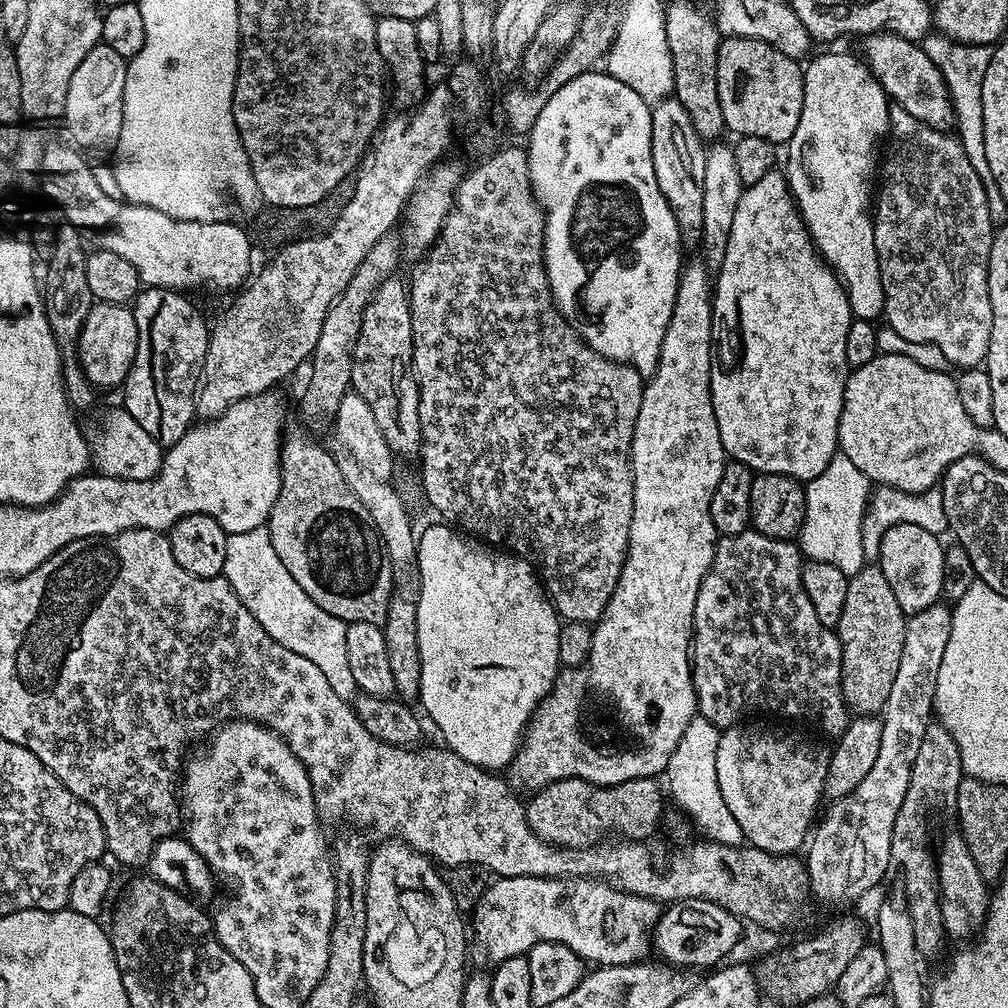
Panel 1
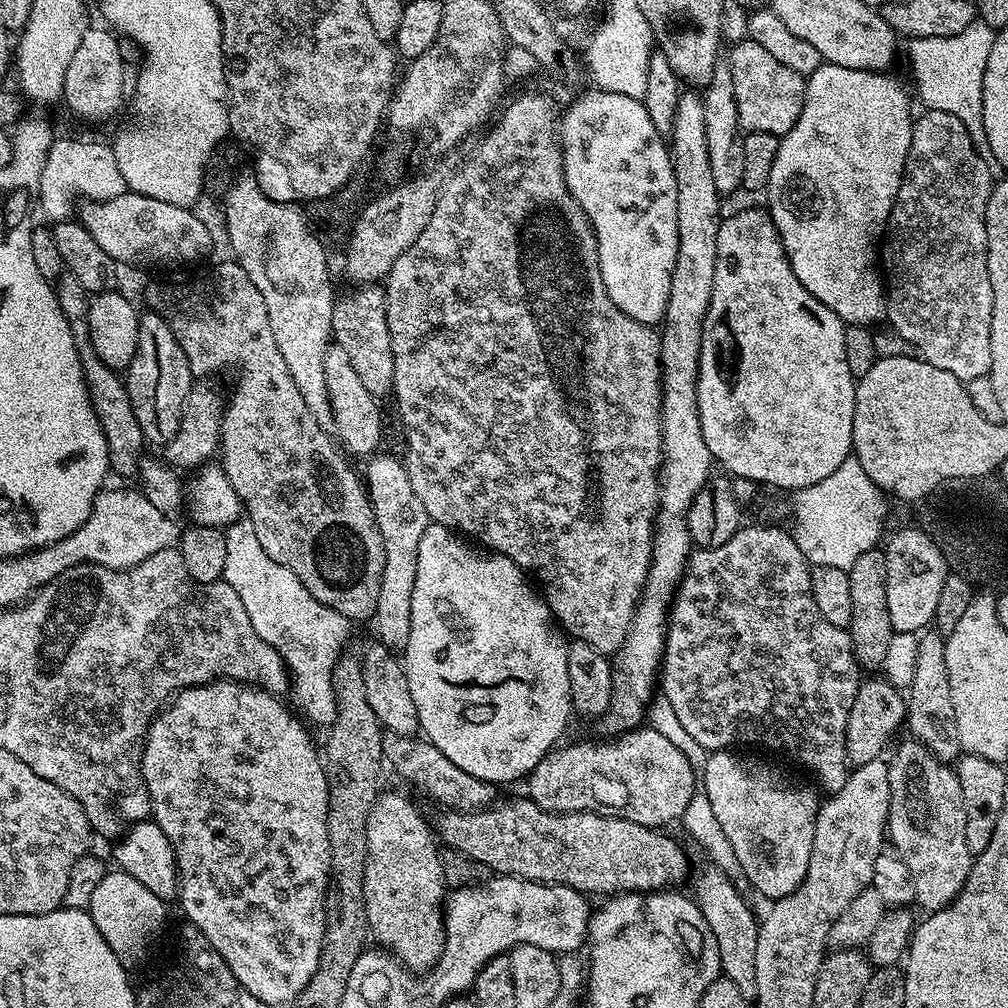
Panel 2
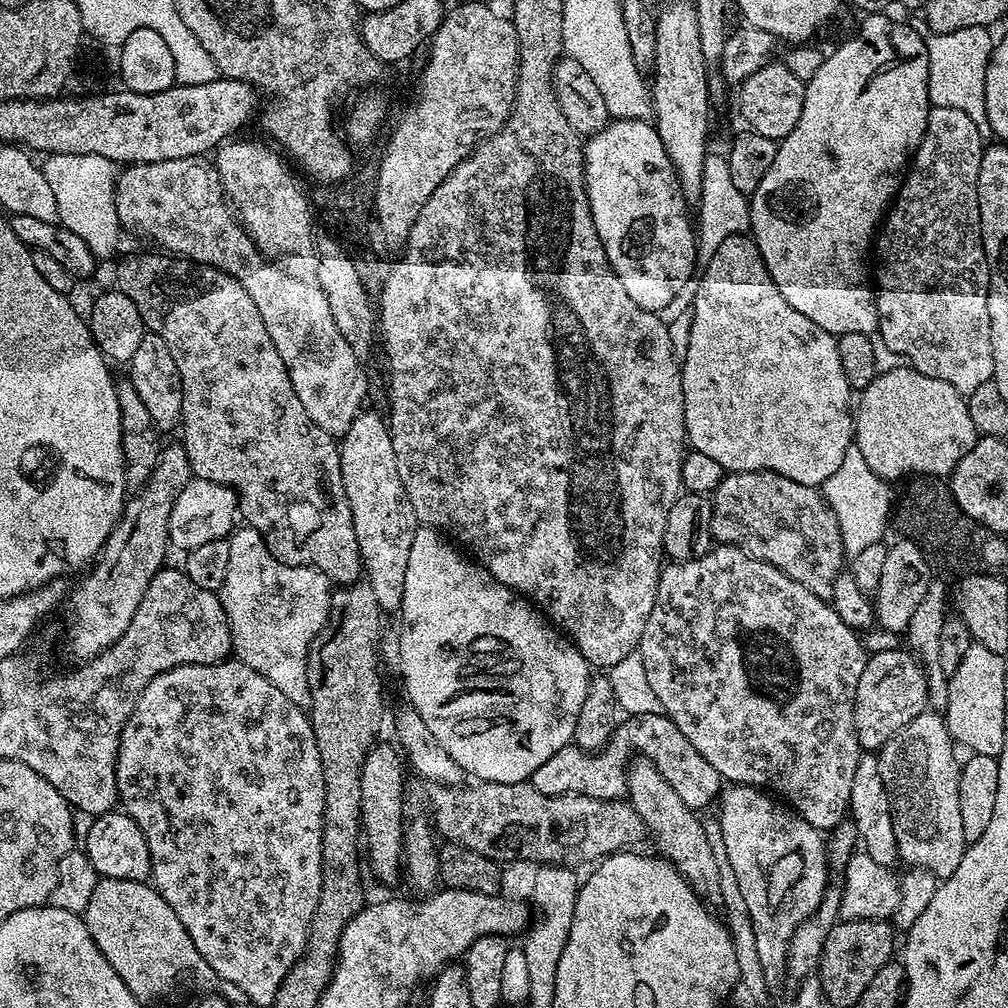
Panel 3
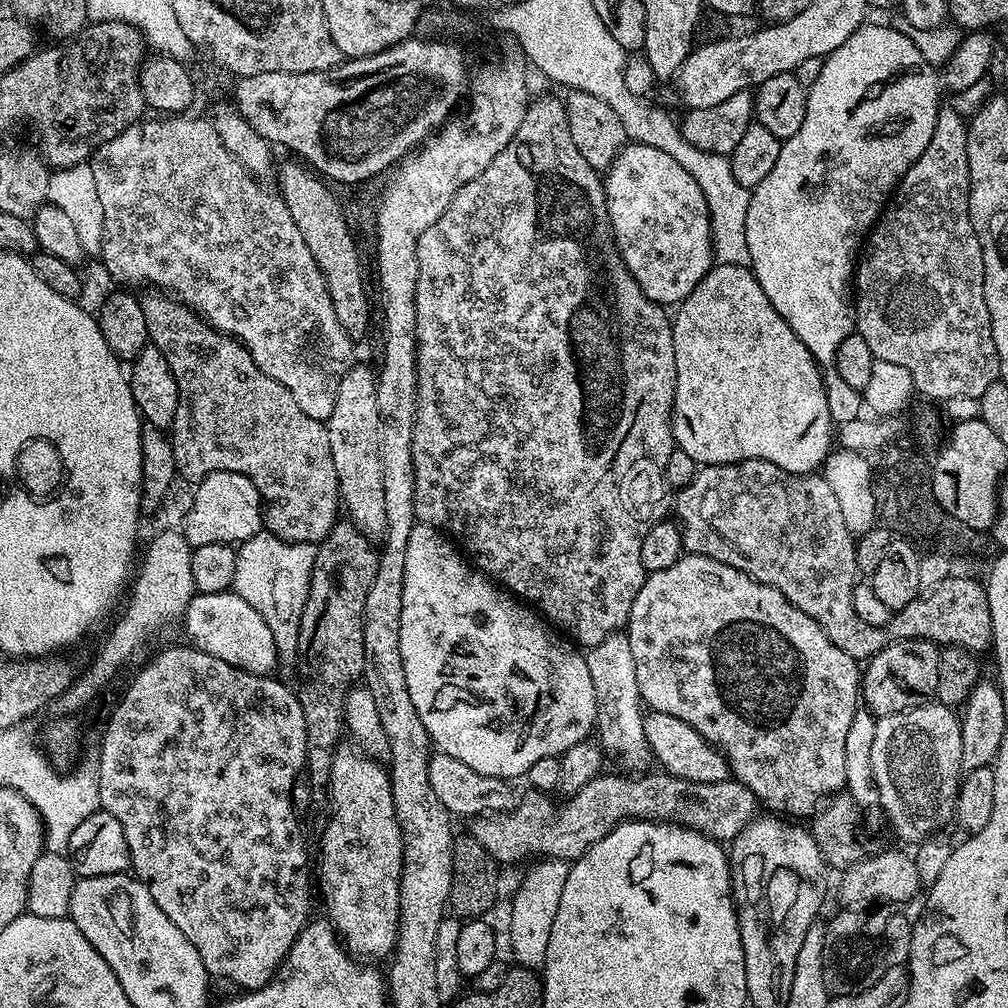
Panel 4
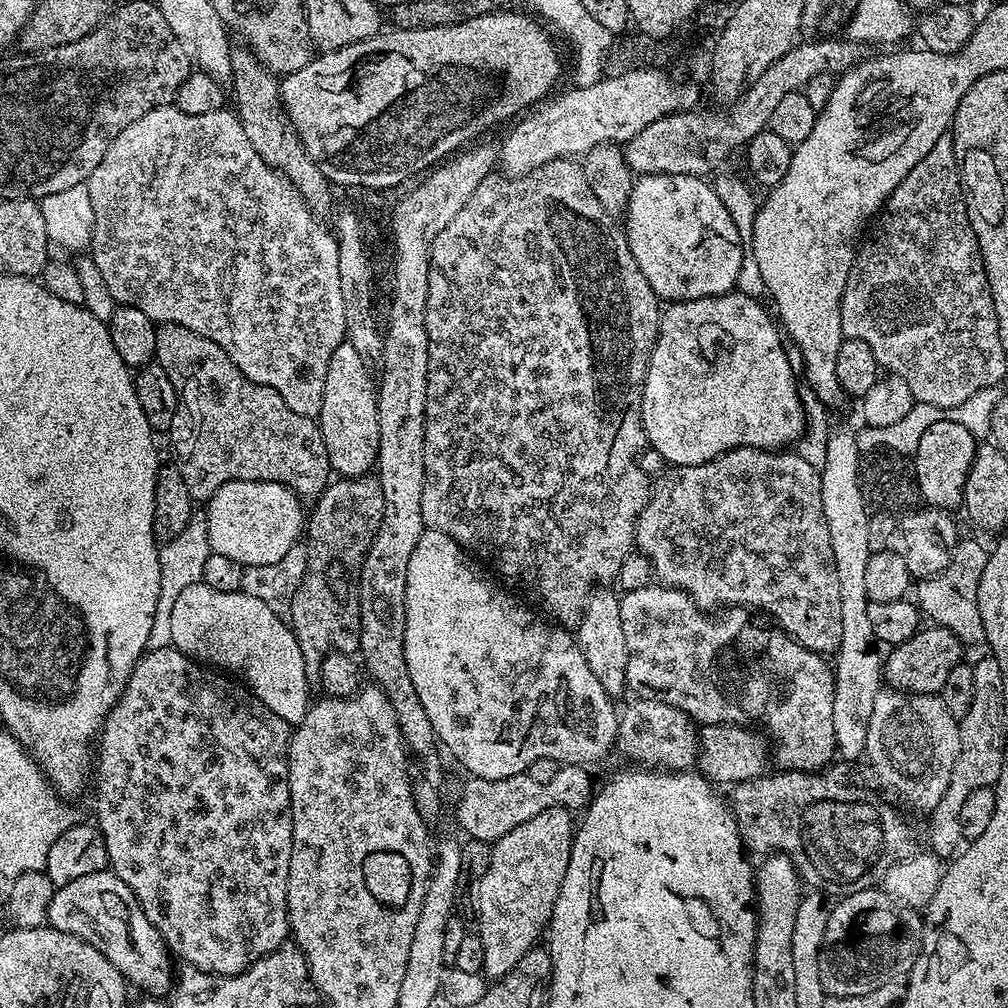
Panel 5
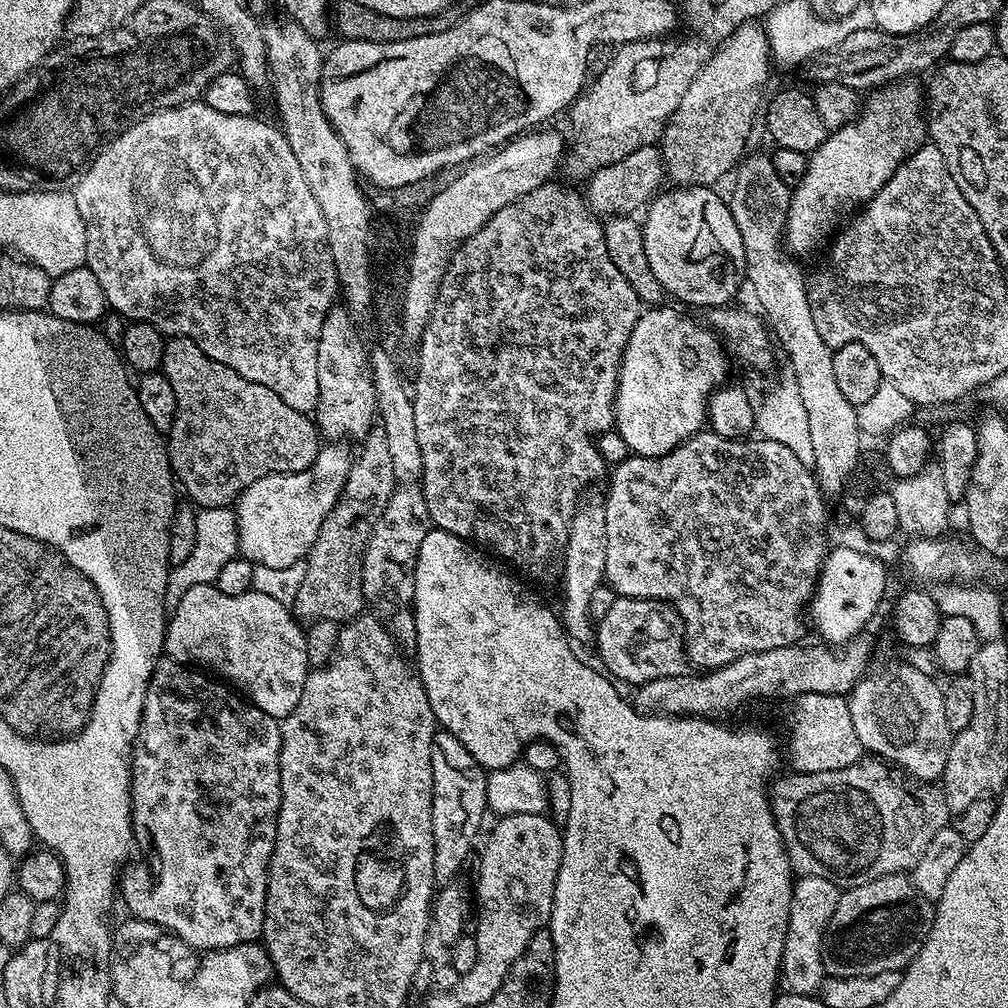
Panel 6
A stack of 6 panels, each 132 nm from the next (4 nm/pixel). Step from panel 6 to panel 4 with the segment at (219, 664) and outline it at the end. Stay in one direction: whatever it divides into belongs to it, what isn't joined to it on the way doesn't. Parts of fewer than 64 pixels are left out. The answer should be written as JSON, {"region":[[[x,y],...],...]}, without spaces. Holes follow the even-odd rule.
{"region":[[[235,590],[218,594],[197,594],[184,611],[182,625],[188,631],[191,647],[202,650],[214,658],[222,658],[235,668],[253,672],[259,676],[275,673],[278,657],[274,646],[274,634],[266,626],[266,618],[242,599]]]}

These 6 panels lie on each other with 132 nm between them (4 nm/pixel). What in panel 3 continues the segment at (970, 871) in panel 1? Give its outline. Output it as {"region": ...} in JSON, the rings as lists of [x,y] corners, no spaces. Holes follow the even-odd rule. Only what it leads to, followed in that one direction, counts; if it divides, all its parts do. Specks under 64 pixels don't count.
{"region":[[[925,710],[918,714],[890,742],[879,749],[880,773],[882,782],[886,782],[886,794],[890,798],[890,810],[894,822],[894,834],[898,838],[900,860],[913,868],[925,868],[937,878],[954,874],[958,862],[962,862],[965,850],[962,834],[962,814],[958,814],[958,782],[960,781],[961,761],[956,760],[957,745],[948,733],[948,721],[939,711]]]}

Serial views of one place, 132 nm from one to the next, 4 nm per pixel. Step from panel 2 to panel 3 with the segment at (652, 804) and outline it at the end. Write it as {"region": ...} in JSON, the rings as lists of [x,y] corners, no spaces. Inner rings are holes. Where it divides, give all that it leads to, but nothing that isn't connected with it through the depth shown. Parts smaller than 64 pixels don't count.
{"region":[[[663,712],[621,719],[616,725],[616,733],[598,752],[584,752],[574,742],[562,746],[558,754],[550,754],[550,758],[534,770],[530,783],[534,790],[542,790],[542,794],[551,796],[578,794],[599,800],[619,800],[628,795],[628,765],[633,753],[655,762],[662,778],[674,786],[674,794],[678,794],[688,808],[701,810],[707,804],[717,803],[722,791],[718,770],[714,770],[714,766],[710,766],[710,762],[706,762],[690,742],[686,742],[686,734],[682,734],[682,730],[678,730],[678,726],[674,726],[672,719]]]}

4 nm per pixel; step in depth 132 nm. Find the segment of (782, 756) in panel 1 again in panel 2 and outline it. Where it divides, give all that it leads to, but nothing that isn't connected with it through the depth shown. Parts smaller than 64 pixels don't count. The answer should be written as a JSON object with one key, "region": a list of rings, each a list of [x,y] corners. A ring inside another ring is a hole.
{"region":[[[721,750],[718,752],[708,752],[705,755],[702,765],[702,792],[710,798],[710,810],[714,810],[714,814],[718,818],[718,822],[722,822],[722,830],[726,834],[726,838],[730,842],[730,846],[734,846],[734,858],[738,858],[742,869],[743,879],[748,879],[758,891],[764,896],[769,896],[769,901],[775,902],[784,896],[789,896],[796,892],[797,886],[802,883],[808,873],[810,866],[810,850],[814,850],[814,826],[816,825],[816,811],[820,808],[822,800],[815,791],[811,792],[808,788],[795,788],[792,784],[787,784],[770,765],[760,765],[756,760],[747,760],[744,756],[735,756],[737,753],[732,750]]]}

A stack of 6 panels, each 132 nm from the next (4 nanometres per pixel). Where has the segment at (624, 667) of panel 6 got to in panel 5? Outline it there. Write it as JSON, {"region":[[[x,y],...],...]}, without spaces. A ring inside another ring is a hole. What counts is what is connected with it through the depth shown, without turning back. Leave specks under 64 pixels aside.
{"region":[[[649,582],[645,588],[623,593],[620,613],[628,651],[626,682],[629,693],[641,700],[666,702],[701,725],[743,724],[763,730],[774,745],[777,769],[819,772],[833,763],[832,756],[837,755],[834,738],[836,673],[821,653],[799,644],[779,627],[763,628],[755,624],[748,617],[747,607],[728,606],[719,614],[709,614],[699,608],[683,588],[670,588],[659,582]]]}

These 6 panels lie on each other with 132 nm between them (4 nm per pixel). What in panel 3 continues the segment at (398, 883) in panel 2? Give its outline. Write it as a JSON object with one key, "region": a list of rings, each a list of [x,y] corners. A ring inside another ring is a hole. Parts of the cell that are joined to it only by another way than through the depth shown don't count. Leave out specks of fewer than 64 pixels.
{"region":[[[377,742],[373,744],[372,748],[366,754],[366,762],[362,762],[362,802],[360,803],[360,814],[362,817],[362,836],[366,841],[366,864],[372,867],[372,872],[381,880],[384,884],[392,884],[396,879],[401,879],[402,876],[402,865],[404,863],[404,826],[406,823],[406,808],[404,812],[404,768],[406,772],[406,764],[402,759],[401,753],[397,751],[395,747],[391,748],[388,744],[383,742]]]}

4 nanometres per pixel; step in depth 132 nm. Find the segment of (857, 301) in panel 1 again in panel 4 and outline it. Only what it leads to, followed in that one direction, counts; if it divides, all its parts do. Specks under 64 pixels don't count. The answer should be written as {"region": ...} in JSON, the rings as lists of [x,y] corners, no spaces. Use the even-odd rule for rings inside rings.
{"region":[[[871,22],[861,24],[858,30],[854,30],[854,34],[850,34],[850,38],[846,38],[846,42],[842,42],[842,46],[838,46],[838,50],[824,57],[824,65],[822,71],[818,73],[818,79],[806,89],[808,93],[806,118],[802,118],[802,127],[799,128],[798,134],[781,143],[778,162],[774,162],[770,174],[766,174],[766,178],[762,178],[762,182],[758,182],[758,186],[751,189],[750,206],[746,210],[746,246],[750,250],[750,267],[758,278],[758,286],[766,290],[766,298],[770,298],[770,306],[774,306],[778,314],[782,314],[790,330],[798,334],[802,346],[810,350],[810,354],[823,369],[826,404],[830,406],[832,423],[836,426],[861,419],[866,408],[862,393],[854,390],[854,386],[846,386],[846,382],[842,382],[838,370],[833,366],[838,346],[842,346],[842,338],[849,336],[856,326],[854,273],[858,257],[866,237],[872,231],[872,225],[880,219],[880,213],[884,211],[892,193],[896,191],[896,185],[906,174],[906,170],[910,170],[910,166],[914,166],[914,162],[922,158],[922,150],[926,150],[931,136],[934,135],[934,118],[938,118],[938,110],[942,106],[938,73],[940,73],[938,68],[922,56],[918,46],[909,36],[897,30],[895,26],[888,25],[887,28],[884,24],[871,24]]]}

